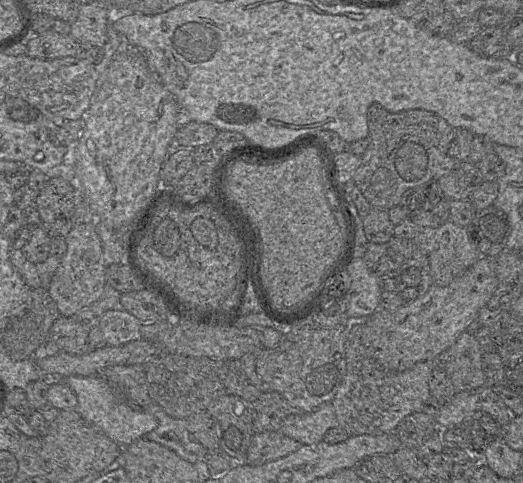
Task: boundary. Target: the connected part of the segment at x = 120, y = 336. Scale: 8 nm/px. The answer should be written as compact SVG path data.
M107 310L100 317L98 327L107 345L121 346L141 338L141 324L125 310Z

